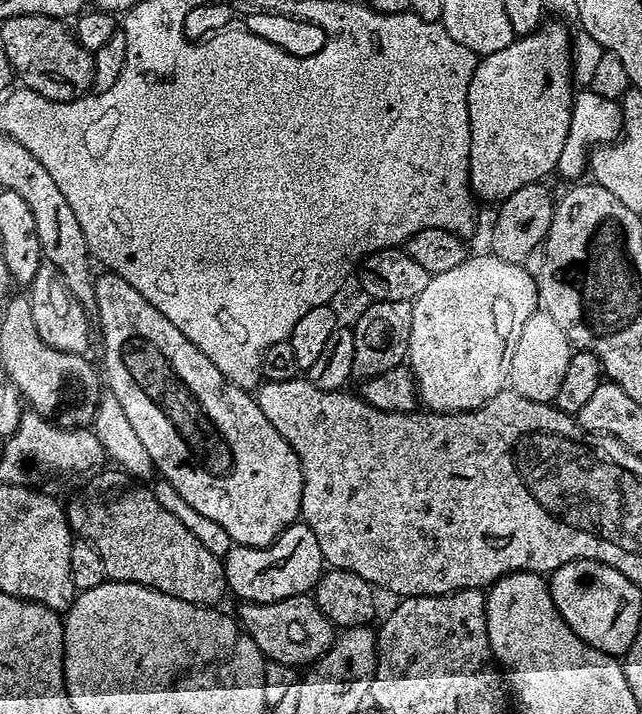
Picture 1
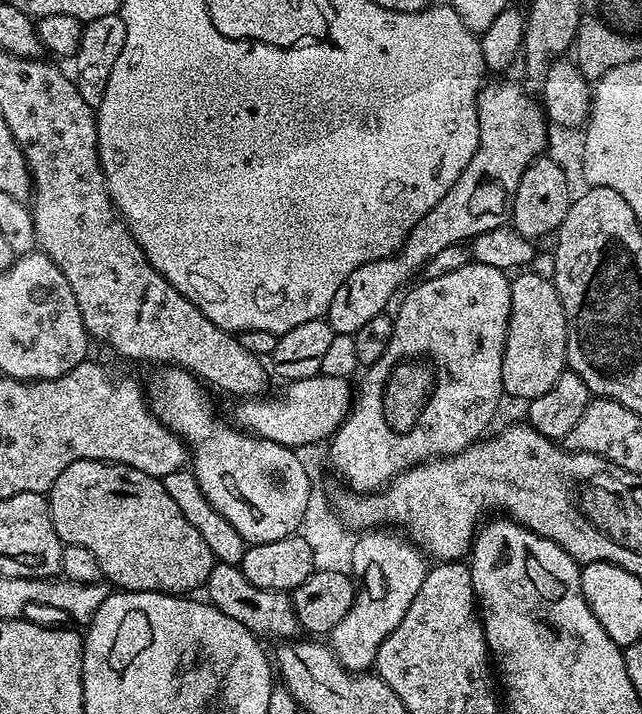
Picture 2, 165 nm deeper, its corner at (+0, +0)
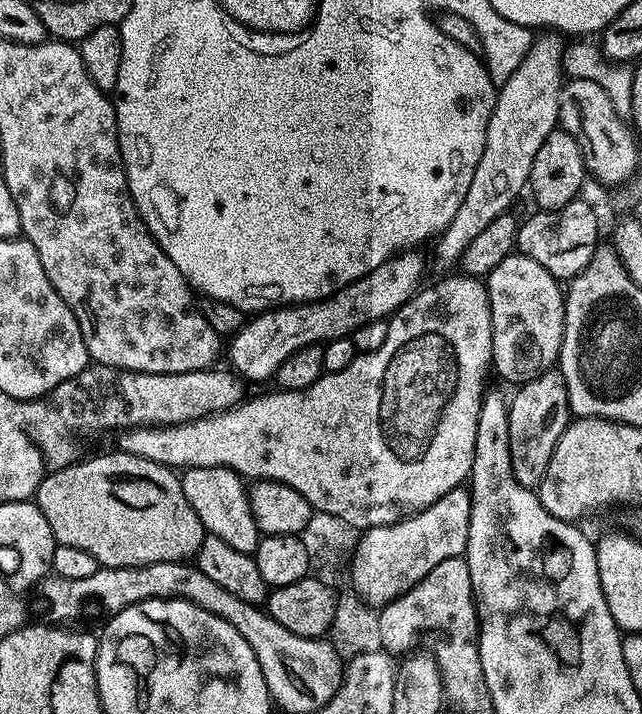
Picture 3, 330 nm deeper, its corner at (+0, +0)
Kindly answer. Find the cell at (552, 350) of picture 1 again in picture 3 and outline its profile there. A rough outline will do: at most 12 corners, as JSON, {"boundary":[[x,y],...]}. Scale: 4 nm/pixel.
{"boundary":[[513,251],[486,277],[492,368],[519,386],[559,361],[561,281]]}

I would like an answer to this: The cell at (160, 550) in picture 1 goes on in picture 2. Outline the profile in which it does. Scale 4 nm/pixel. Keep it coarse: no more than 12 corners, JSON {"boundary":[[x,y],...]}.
{"boundary":[[70,462],[61,544],[126,592],[192,594],[217,560],[159,476]]}

